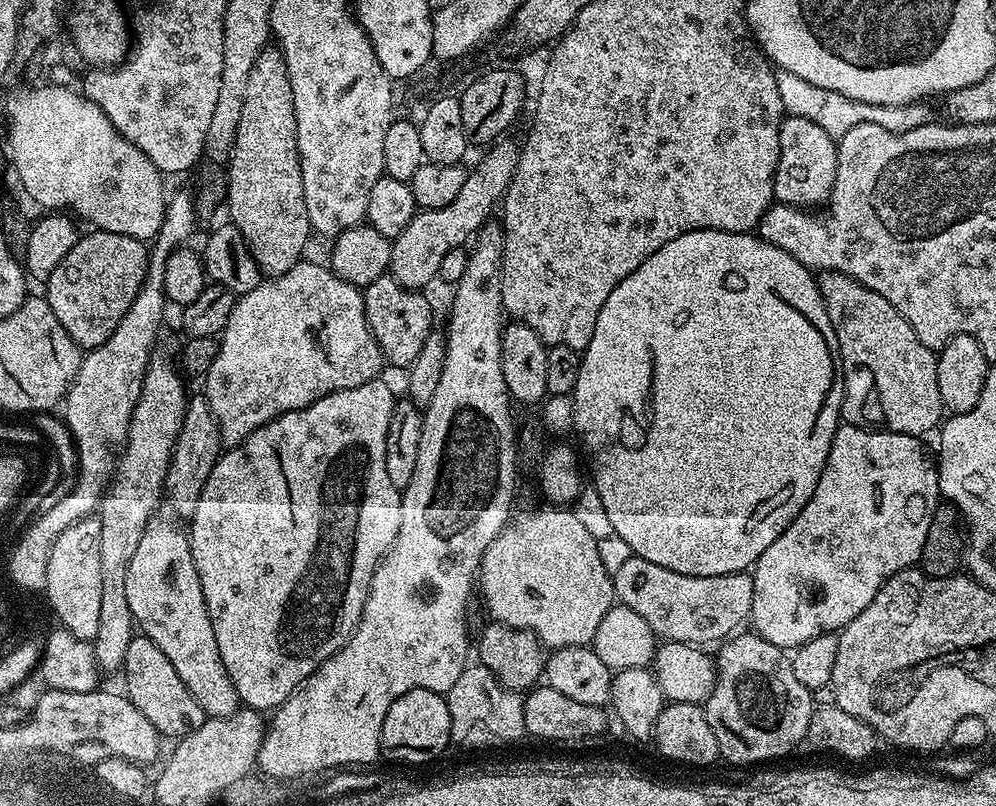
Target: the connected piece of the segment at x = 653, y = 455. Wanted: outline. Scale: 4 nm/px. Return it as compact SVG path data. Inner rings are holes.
M707 228L706 230L694 230L674 238L674 242L666 242L662 250L650 254L634 274L622 278L618 286L614 286L614 291L610 298L602 306L598 314L598 322L594 322L594 338L582 349L580 357L580 369L578 370L578 382L576 388L570 393L572 397L572 428L580 435L580 440L584 443L584 452L588 455L588 460L592 463L591 487L598 490L602 502L606 509L606 518L610 518L610 523L614 525L614 530L618 530L622 542L630 546L633 556L646 558L646 562L655 562L658 566L666 566L666 570L674 570L678 574L690 574L691 576L721 576L722 574L734 574L735 572L748 572L755 565L759 556L798 518L802 506L810 502L814 494L814 486L818 486L818 478L822 478L822 470L826 466L826 458L832 449L832 439L837 428L842 423L840 407L844 401L844 374L840 371L840 351L838 350L838 338L834 338L834 326L830 326L830 314L826 314L824 299L820 293L820 285L817 277L813 275L806 265L798 262L786 250L774 246L770 242L760 239L759 235L752 232L723 232Z

